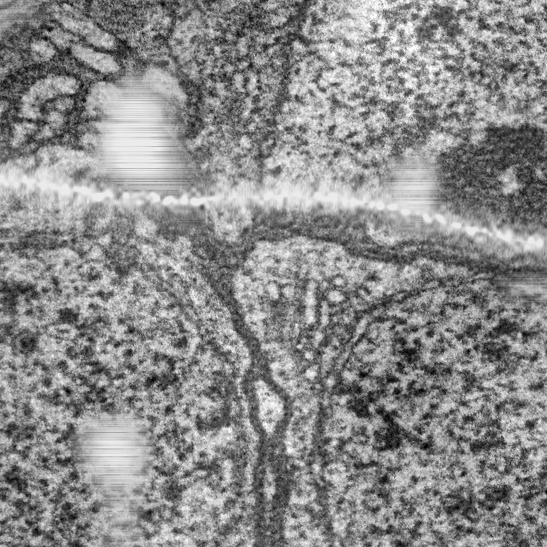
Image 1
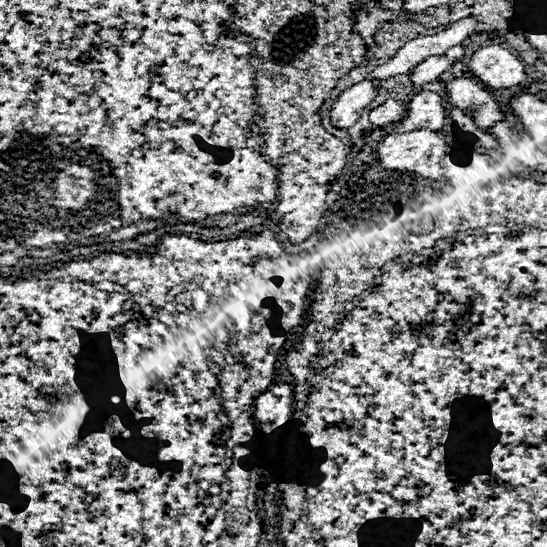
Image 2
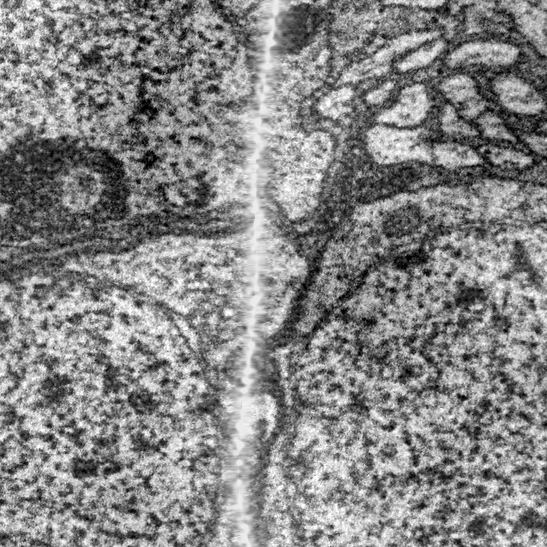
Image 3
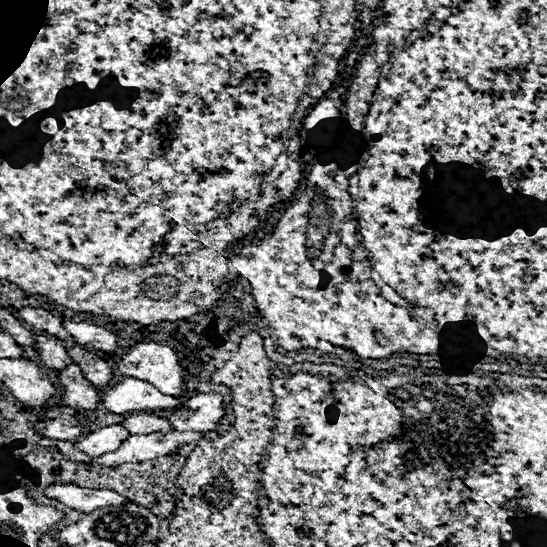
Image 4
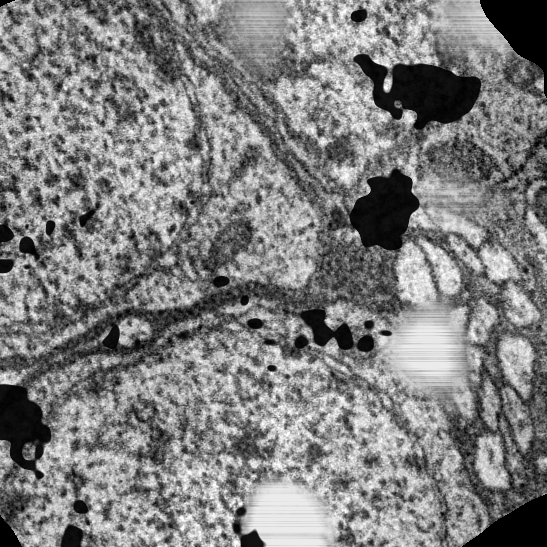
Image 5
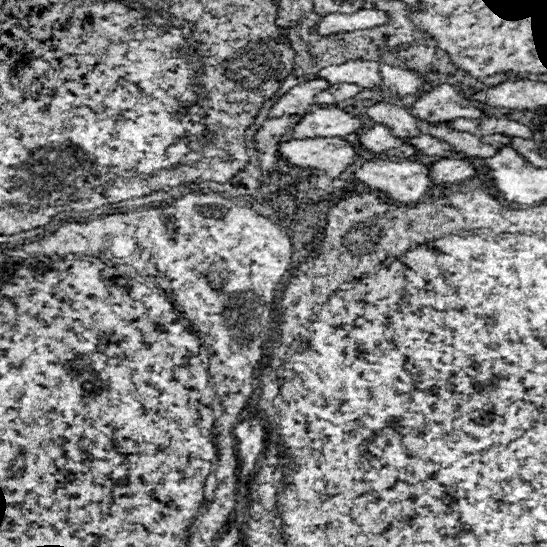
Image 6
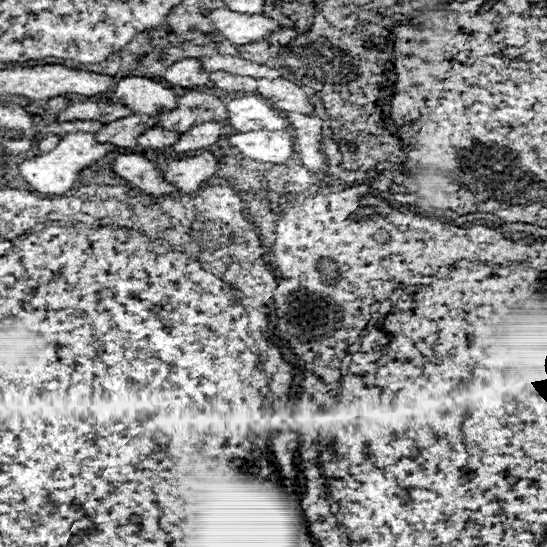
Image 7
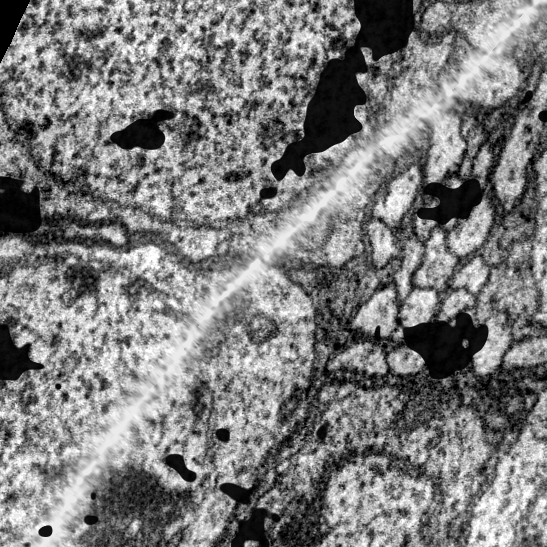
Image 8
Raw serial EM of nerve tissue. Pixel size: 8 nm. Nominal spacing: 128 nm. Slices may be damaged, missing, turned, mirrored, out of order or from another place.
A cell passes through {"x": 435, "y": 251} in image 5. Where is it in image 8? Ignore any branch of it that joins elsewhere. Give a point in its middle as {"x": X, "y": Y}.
{"x": 416, "y": 312}

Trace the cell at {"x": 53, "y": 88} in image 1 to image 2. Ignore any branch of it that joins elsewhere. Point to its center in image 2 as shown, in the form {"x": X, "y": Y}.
{"x": 470, "y": 95}

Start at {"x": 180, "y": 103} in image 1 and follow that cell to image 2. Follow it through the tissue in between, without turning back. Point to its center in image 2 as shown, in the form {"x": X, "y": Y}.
{"x": 349, "y": 108}

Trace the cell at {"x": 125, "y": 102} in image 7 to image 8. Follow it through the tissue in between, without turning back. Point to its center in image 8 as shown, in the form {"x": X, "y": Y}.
{"x": 471, "y": 230}

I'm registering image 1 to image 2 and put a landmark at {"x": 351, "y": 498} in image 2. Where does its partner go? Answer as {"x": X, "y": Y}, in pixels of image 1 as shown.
{"x": 194, "y": 502}

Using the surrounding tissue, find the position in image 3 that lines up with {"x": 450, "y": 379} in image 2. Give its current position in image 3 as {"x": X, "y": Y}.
{"x": 443, "y": 376}

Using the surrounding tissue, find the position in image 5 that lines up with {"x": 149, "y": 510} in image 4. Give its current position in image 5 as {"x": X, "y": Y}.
{"x": 530, "y": 204}

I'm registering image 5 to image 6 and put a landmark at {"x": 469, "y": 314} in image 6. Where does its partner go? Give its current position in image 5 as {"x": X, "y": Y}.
{"x": 332, "y": 464}

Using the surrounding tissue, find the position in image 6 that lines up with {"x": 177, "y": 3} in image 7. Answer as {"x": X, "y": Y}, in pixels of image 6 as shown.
{"x": 385, "y": 13}

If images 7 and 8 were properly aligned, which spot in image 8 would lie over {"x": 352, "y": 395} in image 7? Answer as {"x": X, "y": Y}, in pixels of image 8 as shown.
{"x": 144, "y": 298}

